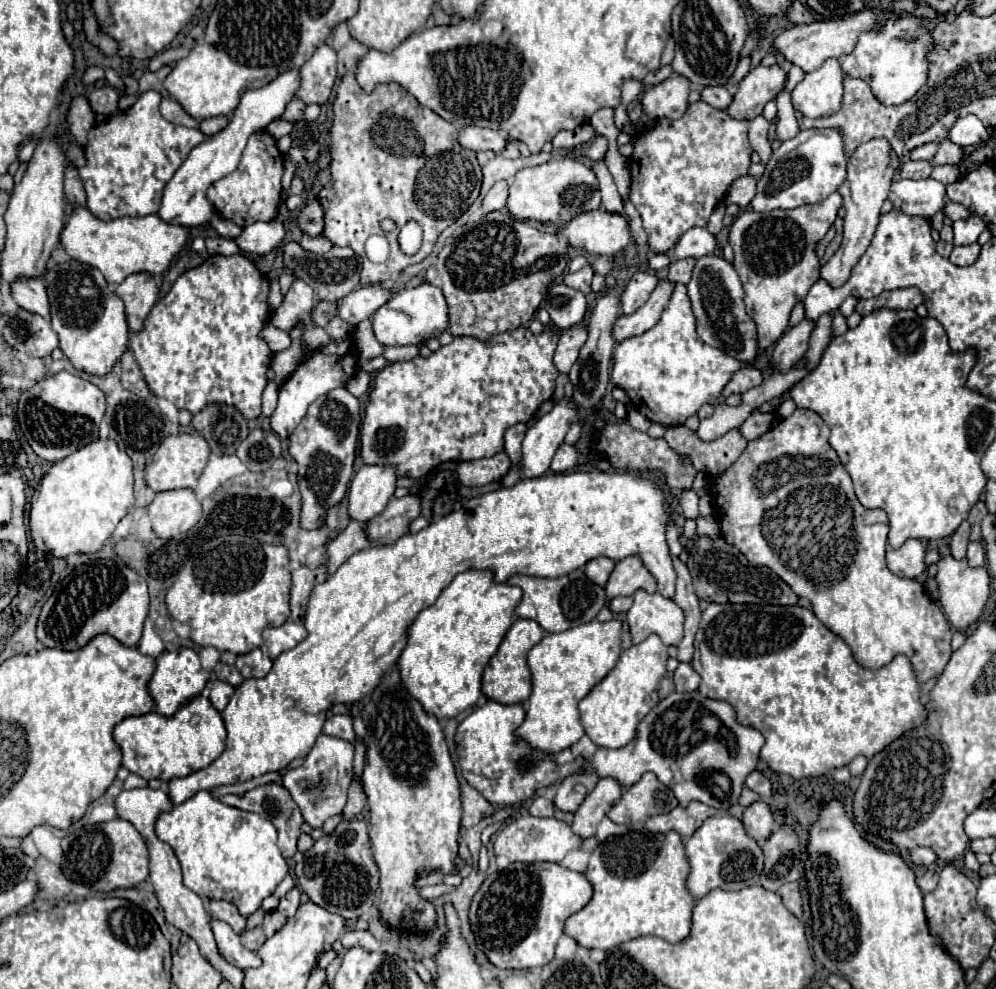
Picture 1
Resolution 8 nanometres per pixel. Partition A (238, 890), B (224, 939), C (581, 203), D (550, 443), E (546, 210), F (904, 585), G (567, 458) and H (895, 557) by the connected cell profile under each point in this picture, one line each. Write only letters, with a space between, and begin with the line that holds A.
A
B
C E
D
F
G
H

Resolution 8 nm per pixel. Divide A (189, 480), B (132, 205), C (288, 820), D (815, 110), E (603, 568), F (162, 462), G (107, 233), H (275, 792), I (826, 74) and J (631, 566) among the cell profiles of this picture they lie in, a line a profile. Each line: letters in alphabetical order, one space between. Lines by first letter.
A F
B
C H
D I
E
G
J

